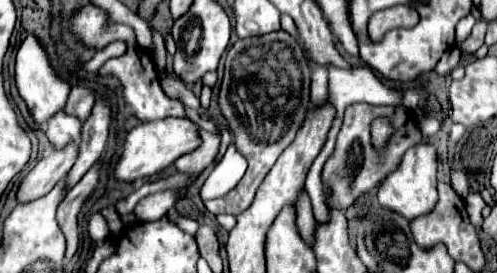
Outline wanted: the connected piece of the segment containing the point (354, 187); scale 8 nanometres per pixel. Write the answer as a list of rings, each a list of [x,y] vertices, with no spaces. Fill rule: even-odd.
[[[354,103],[350,107],[346,107],[334,153],[328,157],[328,161],[324,163],[324,169],[322,169],[322,183],[324,183],[326,195],[328,195],[328,203],[334,203],[334,207],[342,207],[342,209],[352,207],[362,195],[366,195],[370,189],[380,185],[380,181],[386,175],[390,175],[390,171],[394,171],[394,167],[398,167],[398,161],[402,159],[406,149],[410,149],[412,145],[416,145],[420,141],[422,141],[422,135],[418,131],[416,123],[414,121],[410,123],[408,111],[402,111],[402,109],[396,111],[396,107],[372,107],[366,103]],[[376,117],[390,117],[392,125],[396,129],[394,137],[390,139],[388,147],[382,153],[376,153],[374,147],[370,145],[370,123]]]

